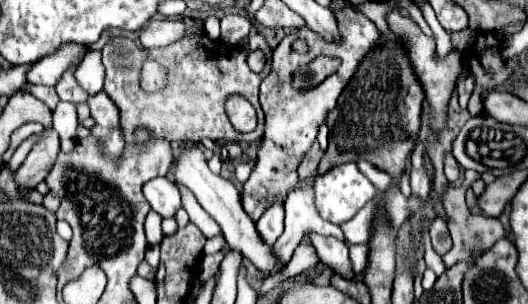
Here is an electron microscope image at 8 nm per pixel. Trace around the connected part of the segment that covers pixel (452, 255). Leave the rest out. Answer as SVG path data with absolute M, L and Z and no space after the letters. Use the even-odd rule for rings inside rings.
M446 186L444 190L444 196L442 196L442 204L446 208L446 214L450 218L450 236L454 240L454 246L448 254L442 256L444 260L444 266L450 268L454 266L458 260L468 260L472 256L478 256L480 252L486 252L494 240L500 240L500 238L508 238L508 232L504 230L504 226L500 224L498 218L486 218L486 216L480 216L480 214L472 214L468 208L466 208L466 202L464 202L464 188L454 188L454 186Z

